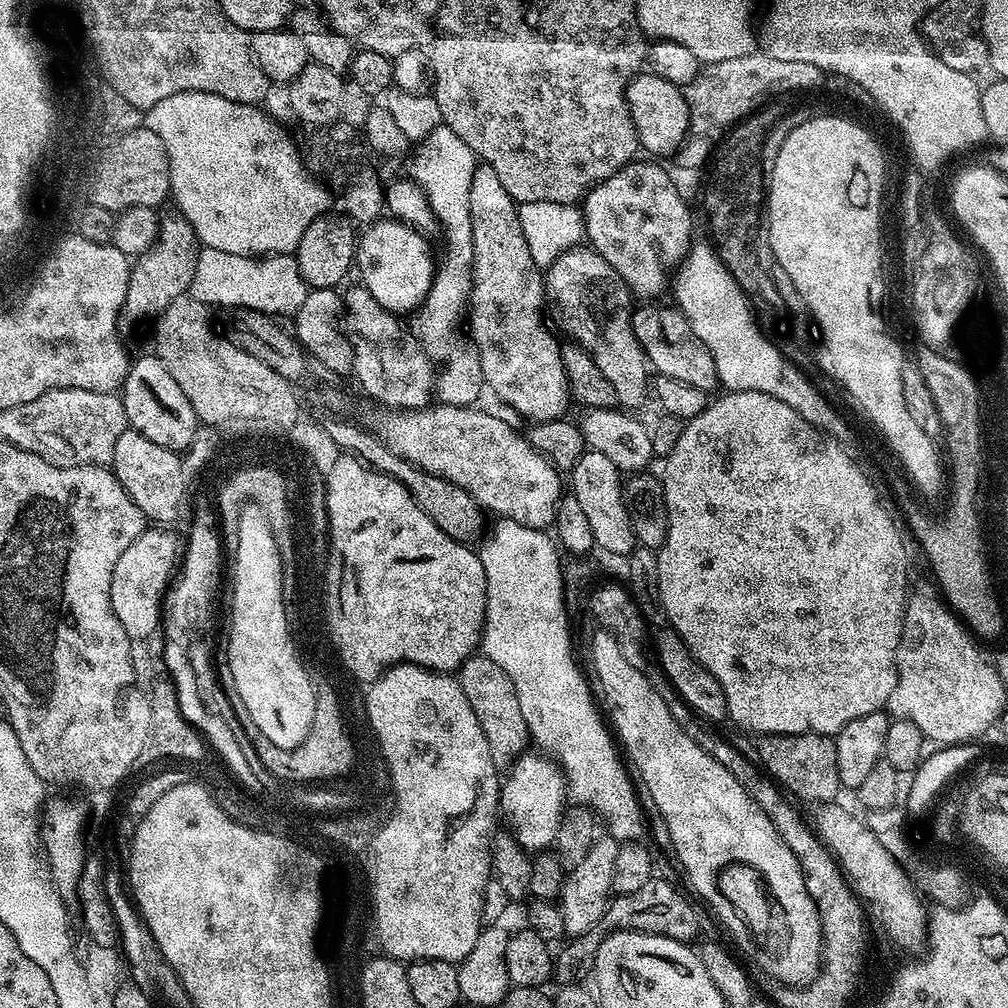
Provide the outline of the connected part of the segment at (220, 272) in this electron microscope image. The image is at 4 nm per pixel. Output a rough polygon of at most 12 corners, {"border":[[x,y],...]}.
{"border":[[196,253],[190,294],[213,309],[291,317],[295,255]]}

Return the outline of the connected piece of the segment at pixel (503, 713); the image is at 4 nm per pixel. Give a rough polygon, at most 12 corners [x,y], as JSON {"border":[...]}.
{"border":[[483,654],[460,665],[493,765],[530,744],[510,674]]}

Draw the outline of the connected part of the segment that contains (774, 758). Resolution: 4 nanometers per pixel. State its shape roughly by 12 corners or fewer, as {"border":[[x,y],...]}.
{"border":[[764,736],[759,767],[800,800],[841,795],[836,742]]}

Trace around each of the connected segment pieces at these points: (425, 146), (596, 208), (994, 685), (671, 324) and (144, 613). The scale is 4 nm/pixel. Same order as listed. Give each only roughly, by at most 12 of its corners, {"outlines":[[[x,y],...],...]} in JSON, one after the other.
{"outlines":[[[449,128],[411,149],[407,179],[442,232],[444,265],[410,331],[438,369],[435,399],[486,386],[462,327],[472,287],[478,158]],[[663,163],[627,164],[582,201],[587,243],[637,297],[694,243]],[[928,594],[904,610],[889,717],[929,741],[983,737],[997,665]],[[637,307],[632,329],[649,365],[715,393],[706,342],[679,307]],[[148,526],[118,558],[110,602],[129,640],[157,635],[182,540]]]}

